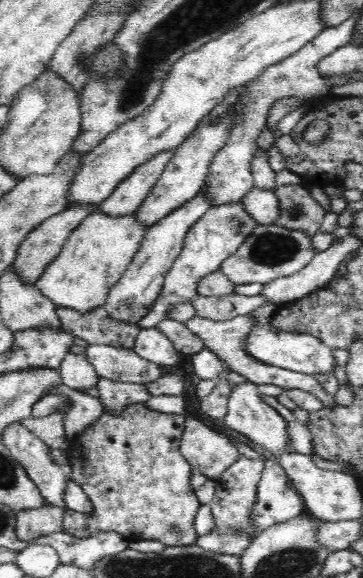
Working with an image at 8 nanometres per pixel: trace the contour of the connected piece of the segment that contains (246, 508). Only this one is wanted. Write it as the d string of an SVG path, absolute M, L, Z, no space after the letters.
M242 457L229 467L228 471L221 475L216 482L216 493L210 503L213 518L215 518L215 526L217 529L242 529L242 533L246 535L255 535L254 522L252 521L252 510L256 505L256 494L261 475L265 469L265 457L259 460L251 460Z

